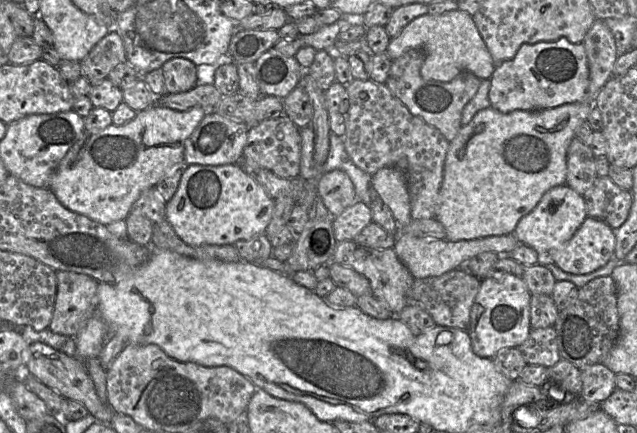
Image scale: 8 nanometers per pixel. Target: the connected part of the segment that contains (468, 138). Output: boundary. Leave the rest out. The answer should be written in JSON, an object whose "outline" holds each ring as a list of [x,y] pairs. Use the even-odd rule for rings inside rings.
{"outline":[[[595,19],[586,33],[583,46],[589,68],[589,86],[585,100],[550,109],[514,110],[508,113],[501,113],[489,106],[478,111],[449,142],[435,214],[435,218],[445,229],[446,240],[457,242],[513,233],[518,221],[537,205],[545,192],[565,184],[568,147],[575,137],[577,127],[586,122],[588,114],[595,108],[596,97],[612,77],[617,59],[614,36],[604,20]]]}

